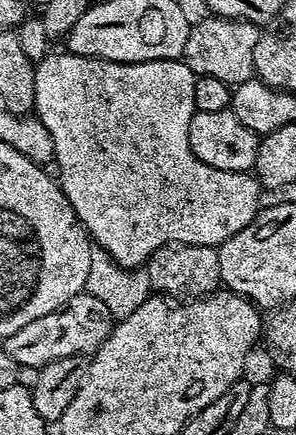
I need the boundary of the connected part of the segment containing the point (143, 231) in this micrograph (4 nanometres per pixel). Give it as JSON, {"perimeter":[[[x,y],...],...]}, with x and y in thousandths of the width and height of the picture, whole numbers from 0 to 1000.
{"perimeter":[[[155,124],[115,152],[115,241],[111,255],[122,271],[169,301],[182,324],[182,356],[189,409],[199,414],[213,444],[253,480],[267,508],[287,529],[301,533],[301,547],[338,575],[355,577],[409,614],[439,618],[473,616],[503,602],[524,572],[537,572],[568,559],[628,559],[632,563],[686,563],[689,568],[747,566],[767,545],[807,536],[868,494],[885,474],[882,446],[889,432],[868,416],[865,402],[838,393],[770,393],[767,389],[726,389],[716,379],[686,379],[659,352],[645,352],[639,331],[639,299],[645,297],[645,269],[666,257],[659,241],[659,186],[666,175],[611,136],[541,136],[537,140],[483,140],[480,145],[392,145],[358,136],[311,136],[277,126]]]}

